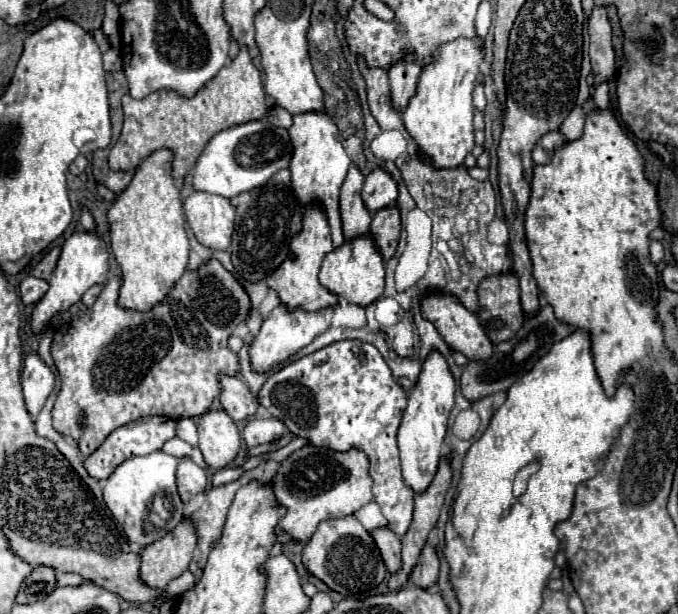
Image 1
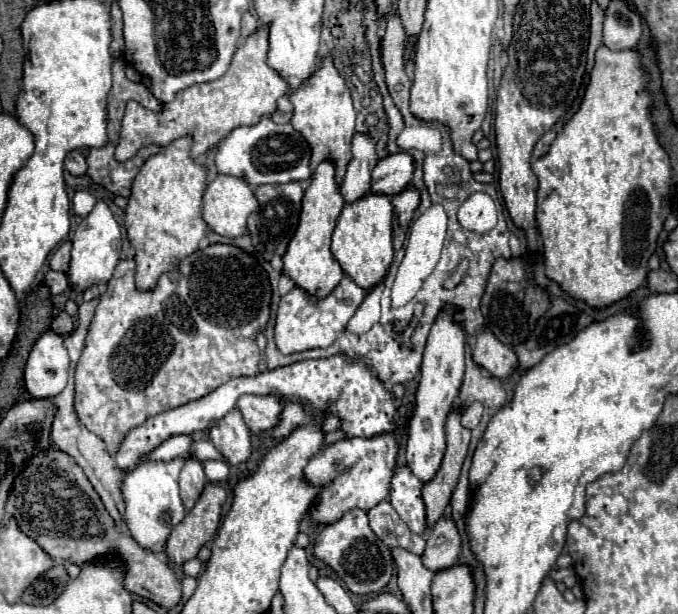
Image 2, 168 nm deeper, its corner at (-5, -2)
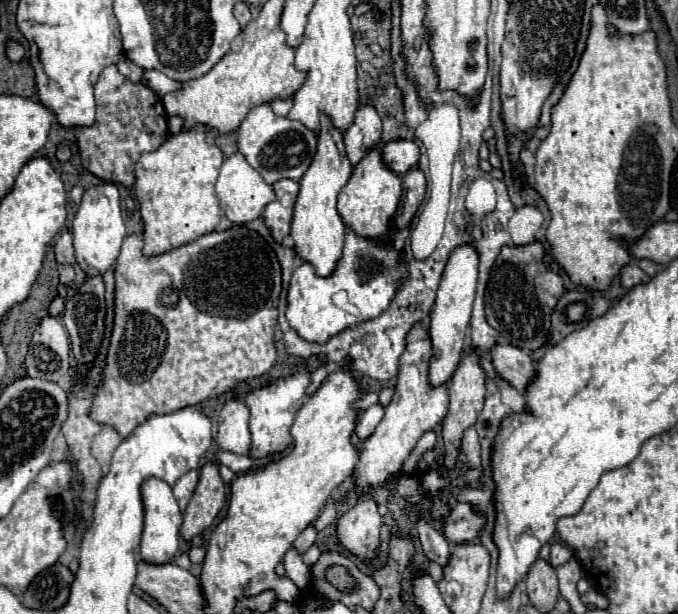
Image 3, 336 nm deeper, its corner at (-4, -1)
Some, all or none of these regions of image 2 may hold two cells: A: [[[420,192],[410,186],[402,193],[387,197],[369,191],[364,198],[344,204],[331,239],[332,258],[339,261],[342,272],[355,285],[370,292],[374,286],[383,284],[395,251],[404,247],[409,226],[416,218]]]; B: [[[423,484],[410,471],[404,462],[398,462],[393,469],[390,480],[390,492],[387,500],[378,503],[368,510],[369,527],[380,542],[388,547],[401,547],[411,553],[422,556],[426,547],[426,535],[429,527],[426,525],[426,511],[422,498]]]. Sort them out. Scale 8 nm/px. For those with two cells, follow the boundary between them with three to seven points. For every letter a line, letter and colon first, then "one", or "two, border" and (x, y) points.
A: two, border (391, 198), (390, 203), (393, 210), (391, 224), (392, 247), (395, 250)
B: two, border (387, 499), (399, 518), (415, 534), (425, 536)

